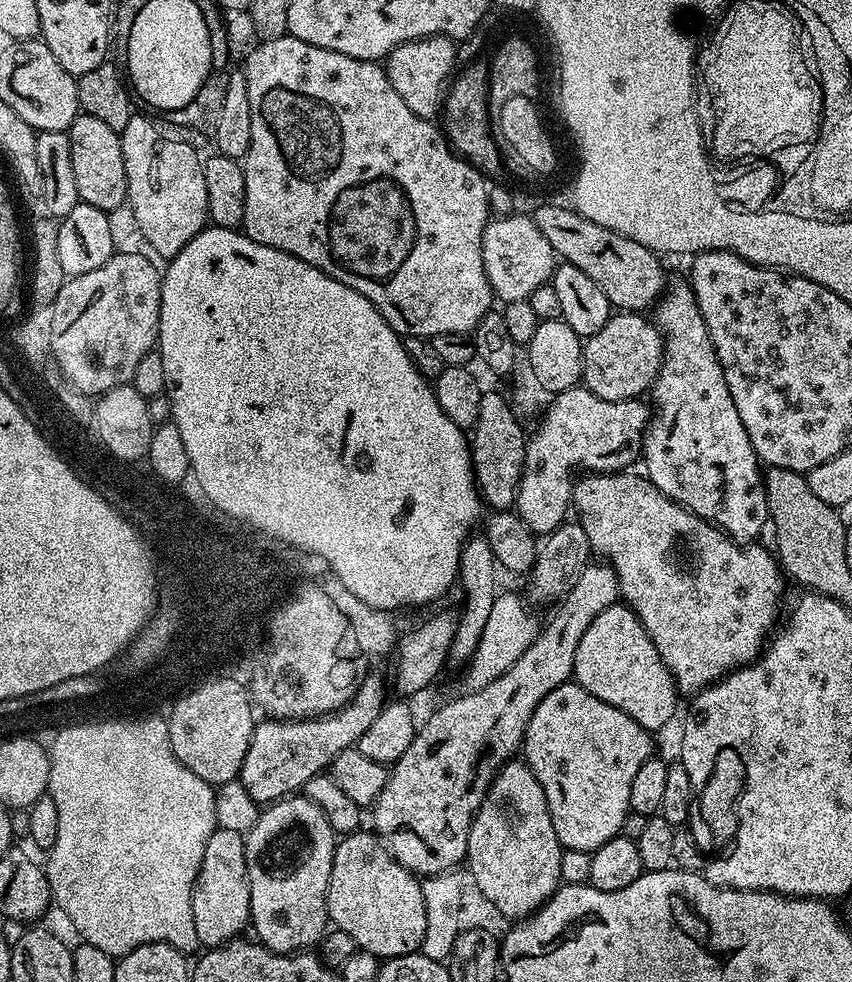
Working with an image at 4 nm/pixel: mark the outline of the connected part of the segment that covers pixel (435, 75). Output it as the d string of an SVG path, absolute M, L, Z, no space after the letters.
M428 36L425 40L411 40L399 44L386 58L386 71L390 86L398 90L398 98L414 110L424 120L432 120L441 115L446 85L450 77L457 71L456 64L457 41L449 36Z

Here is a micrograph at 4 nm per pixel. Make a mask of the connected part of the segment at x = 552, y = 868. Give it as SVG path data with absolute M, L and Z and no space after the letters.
M513 758L502 765L492 779L492 785L472 820L466 857L466 868L472 871L471 883L494 902L503 916L512 922L519 922L538 911L555 894L562 883L561 866L562 849L558 834L554 834L554 822L550 822L550 806L546 804L546 794L542 792L542 786L538 778L534 778L528 763Z

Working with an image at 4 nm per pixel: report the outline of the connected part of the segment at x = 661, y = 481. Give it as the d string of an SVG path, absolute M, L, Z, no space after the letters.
M687 279L677 284L669 283L654 305L655 312L654 323L664 337L664 365L650 389L654 415L649 419L642 445L642 464L644 460L648 467L646 478L658 486L662 494L689 508L703 520L709 520L737 544L751 545L759 541L756 539L760 531L767 529L770 524L762 464L756 458L754 446L746 434L746 426L742 426L742 418L738 418L734 398L730 398L730 386L726 386L722 366L710 342L710 330L706 330L706 322L698 310L691 283Z

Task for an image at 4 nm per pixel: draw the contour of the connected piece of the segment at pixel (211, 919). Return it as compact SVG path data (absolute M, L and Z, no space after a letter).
M217 828L210 834L210 842L206 842L206 854L202 854L202 866L198 870L198 878L192 891L192 909L194 910L194 930L198 930L198 938L205 949L217 948L229 940L241 935L243 928L250 924L250 886L246 874L246 846L244 836L234 830Z

